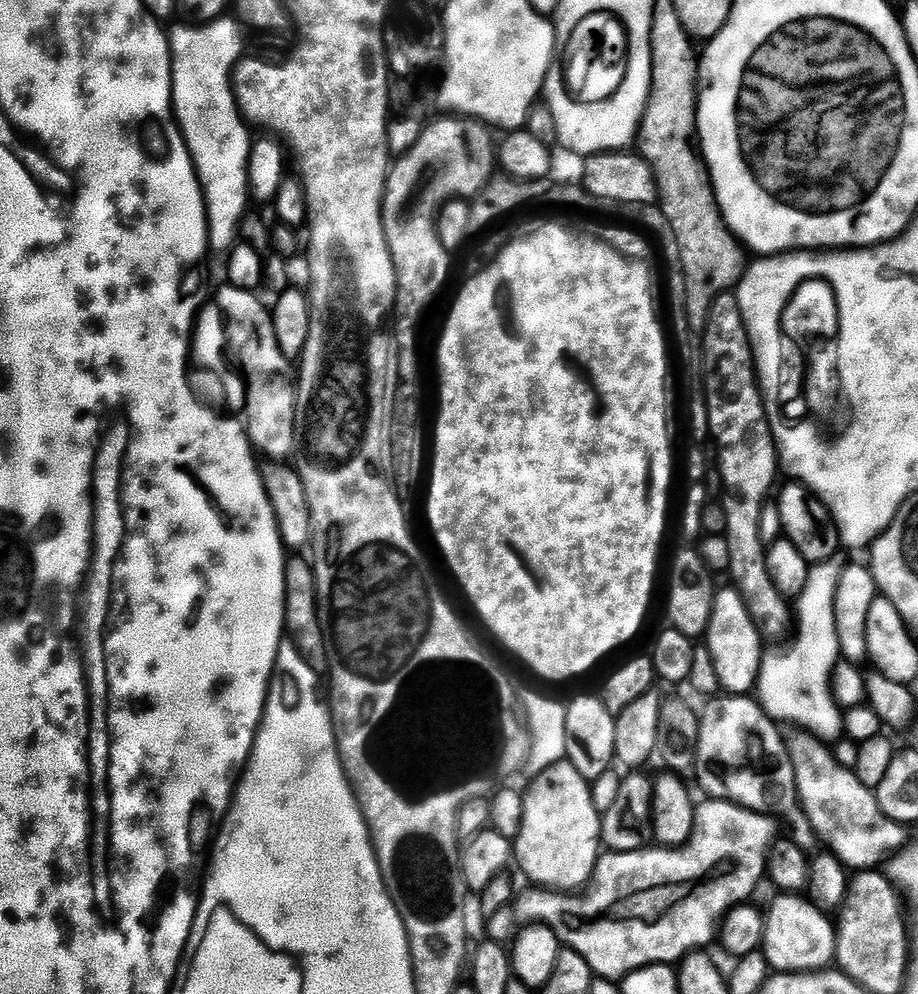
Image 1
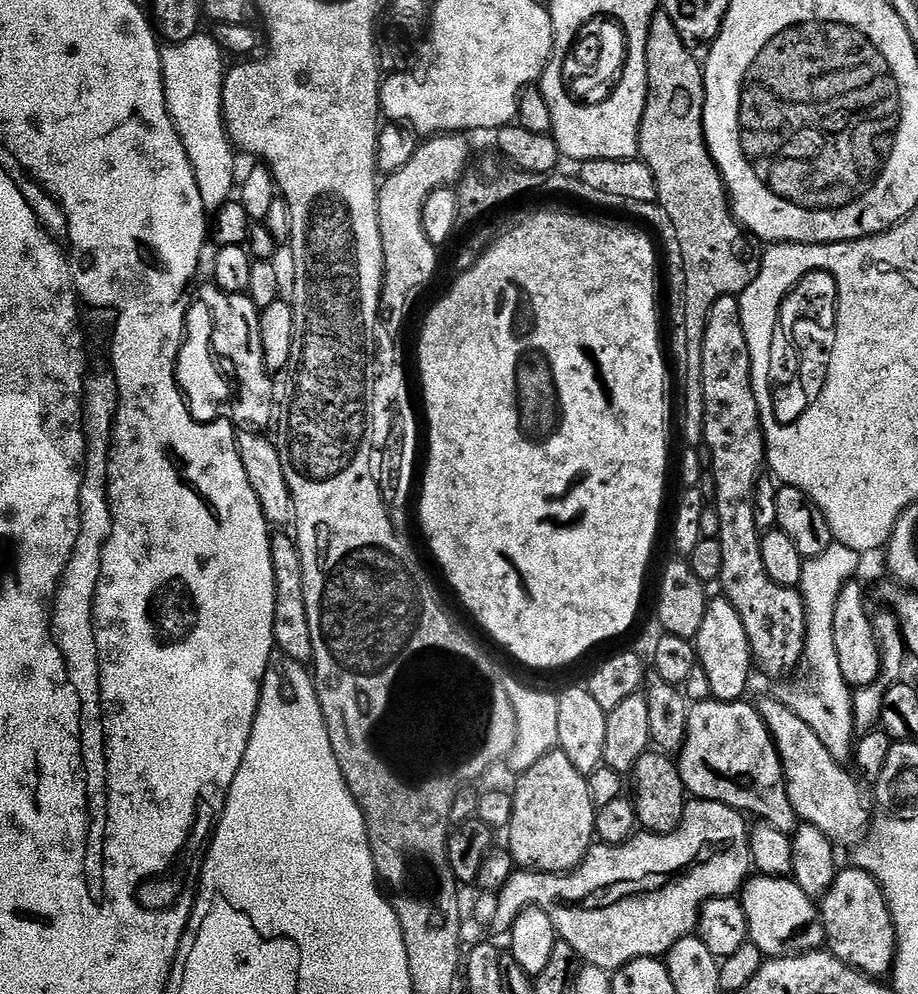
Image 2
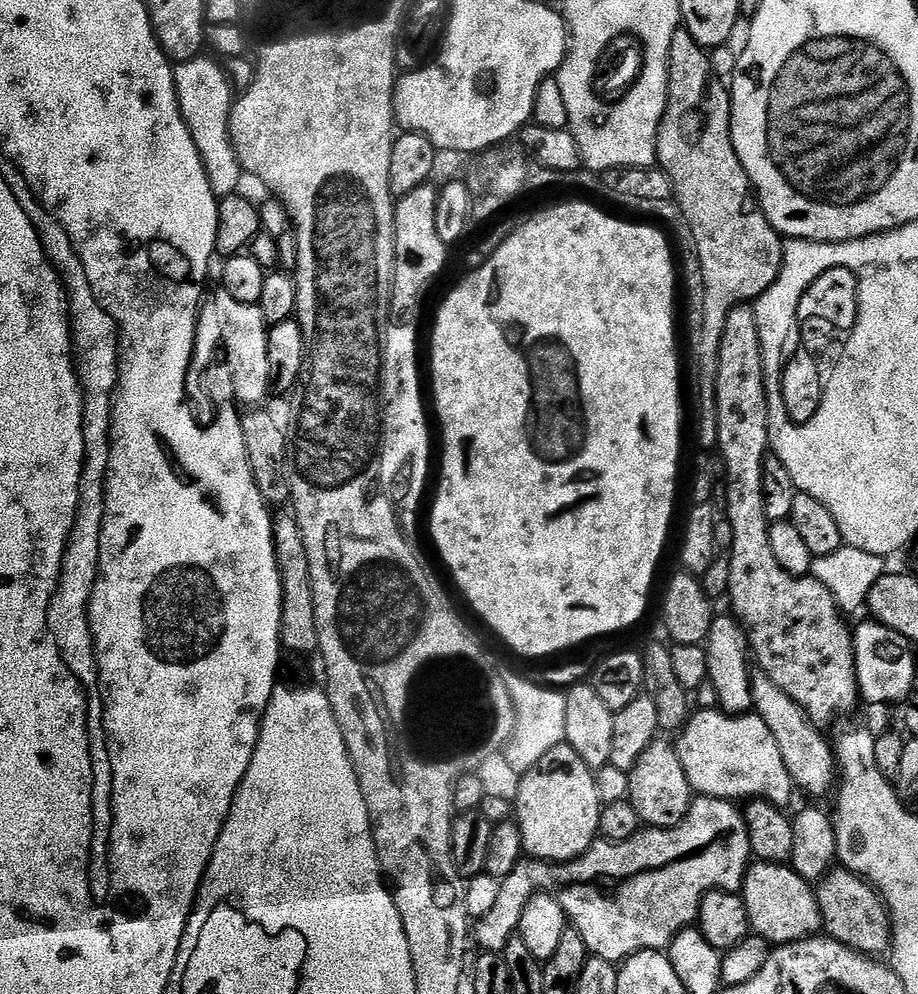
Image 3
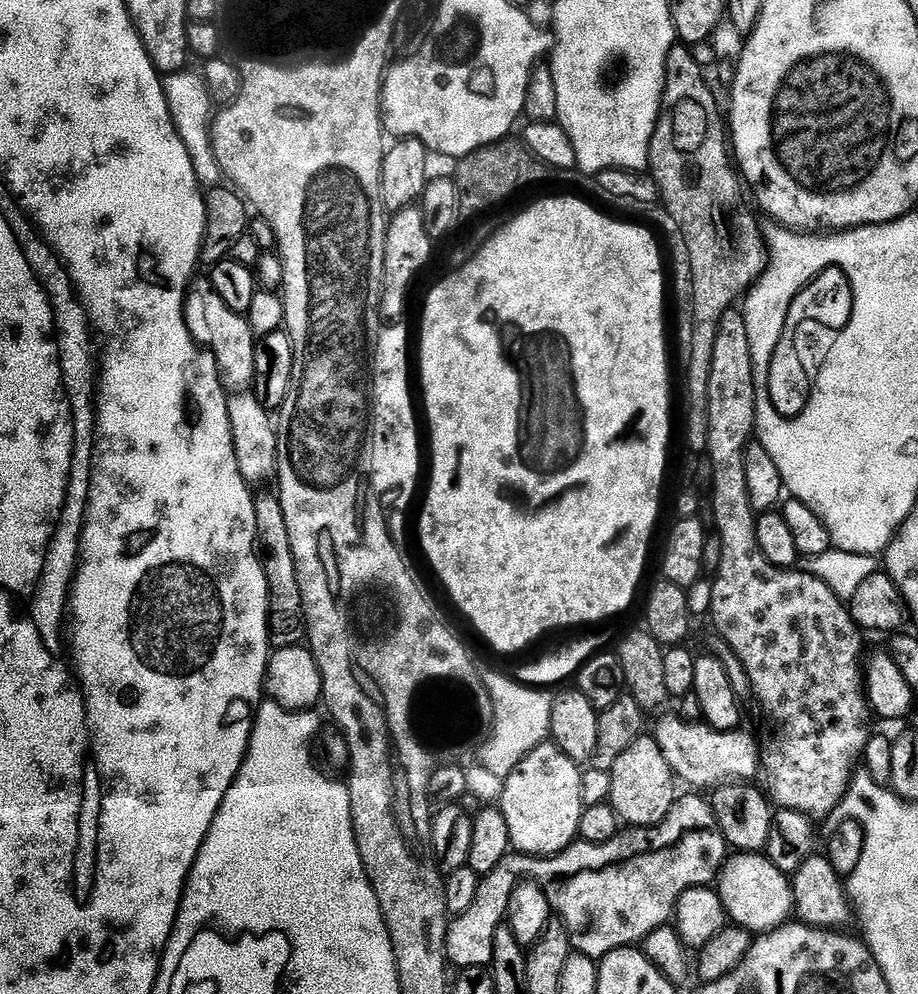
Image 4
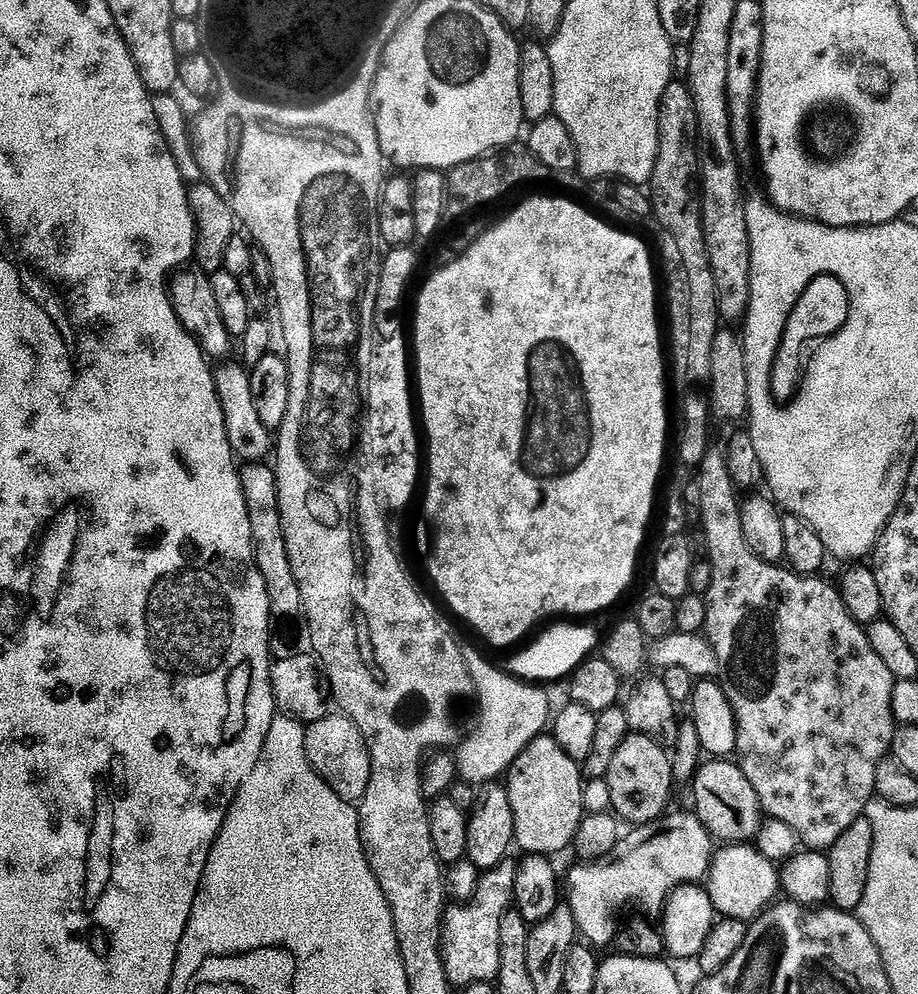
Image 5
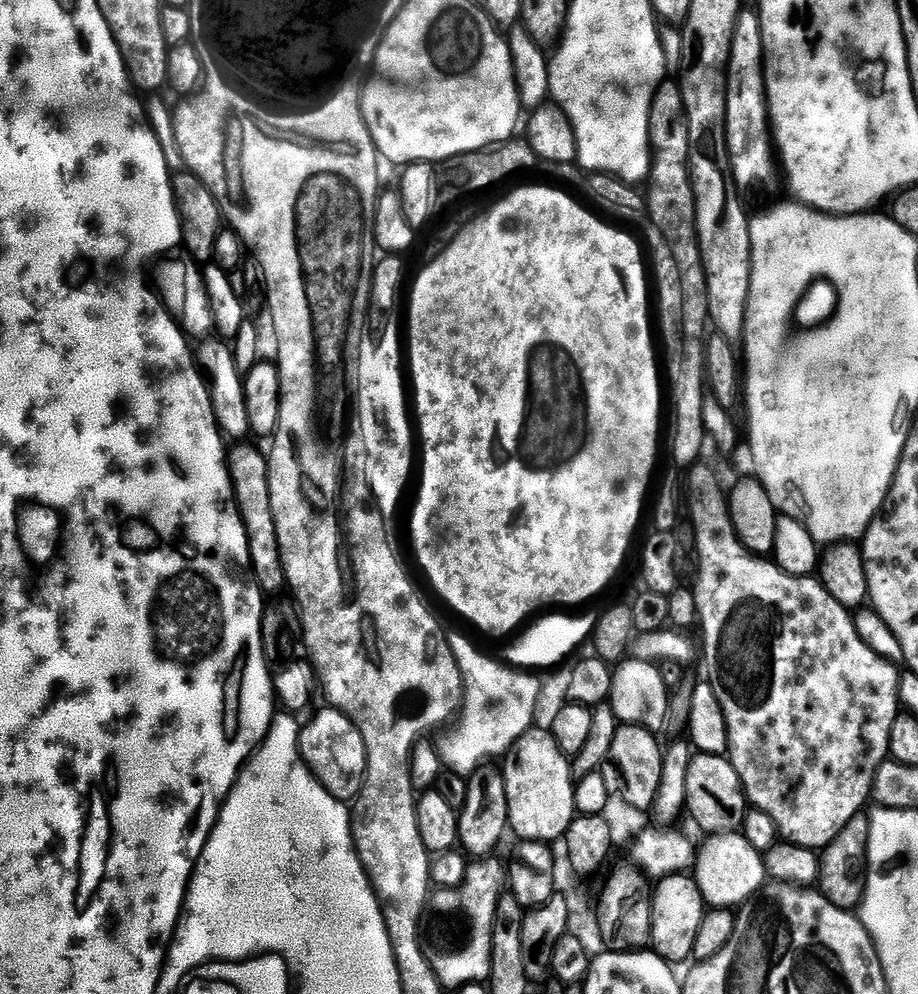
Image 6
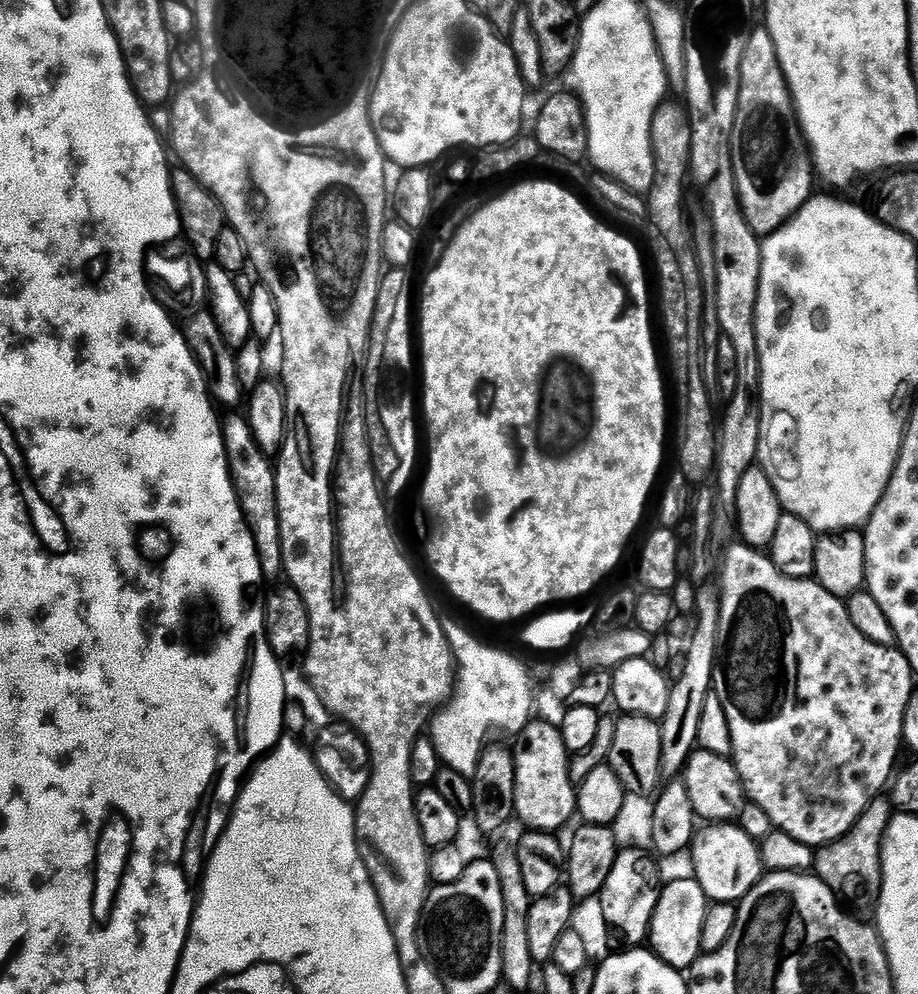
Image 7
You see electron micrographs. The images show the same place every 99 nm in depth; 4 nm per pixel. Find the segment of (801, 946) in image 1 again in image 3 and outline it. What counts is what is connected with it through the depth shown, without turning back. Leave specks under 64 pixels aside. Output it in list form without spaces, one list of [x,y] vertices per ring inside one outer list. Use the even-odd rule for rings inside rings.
[[[758,862],[751,865],[745,876],[742,896],[752,896],[752,904],[744,904],[749,918],[749,927],[759,939],[769,945],[779,946],[793,944],[795,940],[806,940],[809,936],[817,935],[821,929],[821,925],[816,922],[820,917],[820,906],[813,887],[787,865],[776,862]]]

